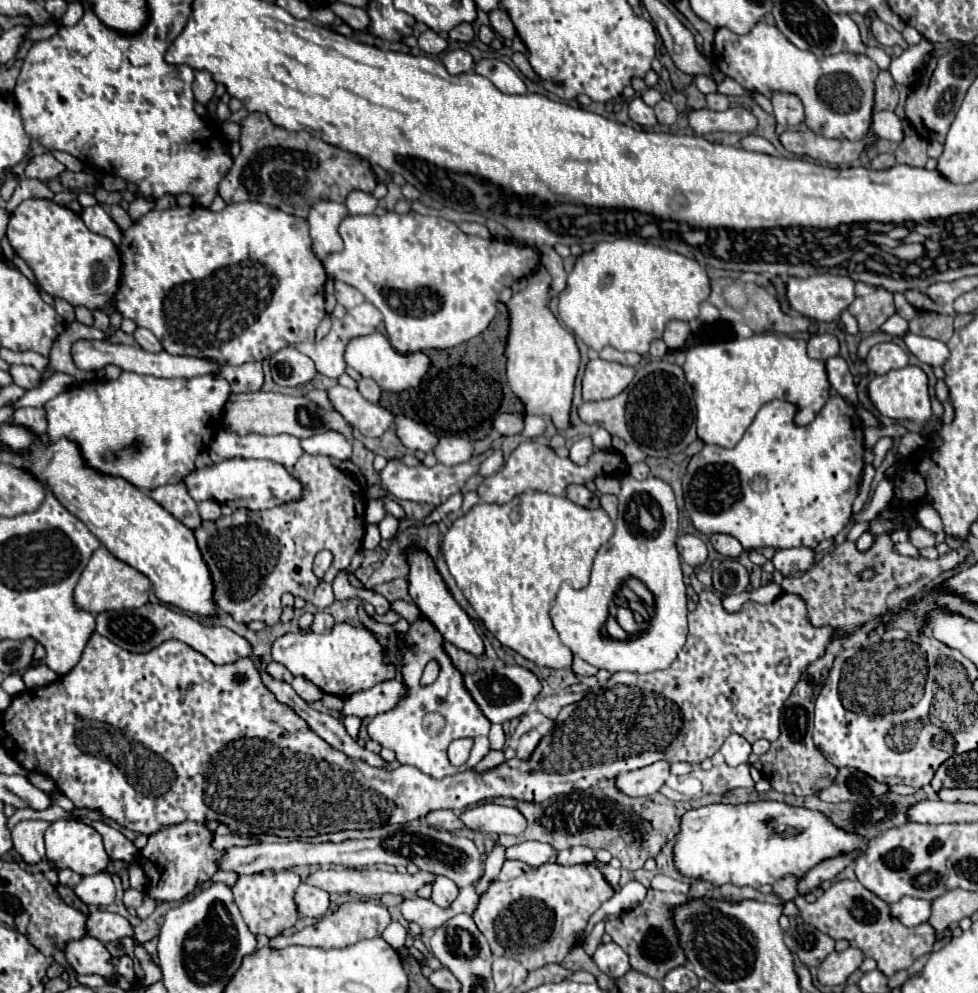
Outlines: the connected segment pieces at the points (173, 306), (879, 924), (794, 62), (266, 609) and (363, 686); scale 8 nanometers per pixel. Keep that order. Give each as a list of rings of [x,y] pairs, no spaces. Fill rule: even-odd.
[[[237,202],[227,204],[221,212],[211,212],[205,206],[173,206],[169,210],[151,210],[139,220],[133,222],[131,228],[123,232],[121,244],[121,286],[113,296],[113,310],[121,312],[123,318],[133,320],[137,326],[153,330],[157,338],[161,338],[163,350],[173,356],[201,356],[227,364],[245,364],[253,360],[265,360],[273,356],[277,350],[285,346],[295,346],[305,340],[313,340],[319,322],[325,312],[325,268],[321,260],[311,250],[309,228],[303,218],[285,214],[281,210],[271,210],[261,202]]]
[[[786,875],[773,884],[773,891],[781,899],[793,901],[807,924],[813,924],[821,932],[829,934],[833,940],[845,938],[851,946],[861,948],[865,956],[875,958],[877,968],[887,976],[893,976],[897,970],[909,968],[915,958],[931,952],[937,940],[935,930],[929,924],[907,928],[901,922],[897,922],[897,918],[889,914],[889,904],[877,898],[877,894],[873,894],[865,886],[861,886],[859,880],[837,880],[815,902],[807,902],[803,896],[797,895],[797,886],[798,879]]]
[[[763,20],[749,34],[733,34],[727,28],[715,32],[713,62],[729,78],[737,80],[749,92],[771,98],[773,92],[789,92],[801,98],[805,106],[805,124],[823,138],[861,140],[873,114],[873,84],[879,68],[865,54],[839,52],[833,56],[817,56],[793,46],[775,26]]]
[[[303,454],[293,466],[293,478],[297,478],[303,486],[299,500],[259,512],[239,508],[231,516],[221,516],[215,522],[203,522],[195,530],[199,550],[215,582],[215,602],[219,610],[229,612],[237,622],[247,624],[251,620],[261,620],[267,626],[277,624],[281,616],[281,596],[285,592],[301,596],[303,600],[311,600],[315,588],[321,582],[333,582],[339,572],[349,568],[353,554],[361,550],[361,540],[365,534],[367,496],[359,482],[349,472],[335,468],[329,458],[321,454]],[[321,550],[331,550],[335,558],[327,574],[323,578],[317,578],[313,574],[313,558]]]
[[[335,624],[325,634],[315,634],[311,630],[283,634],[273,642],[271,654],[275,662],[283,664],[293,676],[303,676],[325,694],[339,698],[349,698],[355,692],[369,690],[381,682],[393,680],[397,674],[395,664],[385,664],[385,648],[377,636],[367,628],[355,628],[351,624]]]

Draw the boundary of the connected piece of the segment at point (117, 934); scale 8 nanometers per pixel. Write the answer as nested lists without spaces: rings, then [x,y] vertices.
[[[93,908],[89,912],[89,920],[87,920],[87,932],[101,940],[101,942],[113,942],[113,940],[121,940],[125,936],[135,938],[135,930],[131,926],[131,922],[115,912],[107,912],[107,910],[97,910]]]

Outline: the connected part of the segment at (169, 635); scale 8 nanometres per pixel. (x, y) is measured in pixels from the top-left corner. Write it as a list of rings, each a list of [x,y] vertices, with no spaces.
[[[145,604],[135,610],[119,610],[119,612],[103,612],[97,616],[97,632],[105,638],[109,638],[113,644],[117,644],[123,650],[129,650],[133,654],[147,654],[149,650],[157,648],[161,642],[167,640],[181,640],[193,650],[207,656],[213,664],[233,664],[241,658],[249,658],[251,654],[251,642],[247,642],[243,636],[231,632],[225,626],[203,626],[201,622],[189,618],[187,614],[173,612],[171,608],[163,604]]]

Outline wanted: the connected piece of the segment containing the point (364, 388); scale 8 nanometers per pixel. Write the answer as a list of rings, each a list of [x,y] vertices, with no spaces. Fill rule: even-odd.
[[[363,378],[363,380],[359,380],[359,392],[369,400],[369,402],[379,402],[379,398],[381,398],[381,386],[377,384],[377,382],[373,382],[373,378]]]

